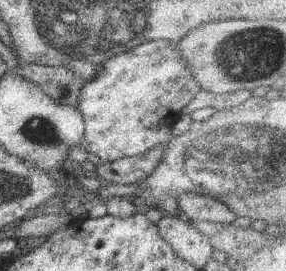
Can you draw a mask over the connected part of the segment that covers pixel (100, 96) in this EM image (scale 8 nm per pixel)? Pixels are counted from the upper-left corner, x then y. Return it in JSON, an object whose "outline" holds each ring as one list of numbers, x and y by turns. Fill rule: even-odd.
{"outline":[[153,40,139,43,134,48,108,56,106,60,97,62,98,70,93,79,86,80,78,93,77,108,84,117,85,136,81,147,93,153,102,161,117,161,123,157,140,155,157,144,169,140,170,128,181,115,183,105,187,105,201,86,189,71,185,71,185,63,178,50,178,42]]}

